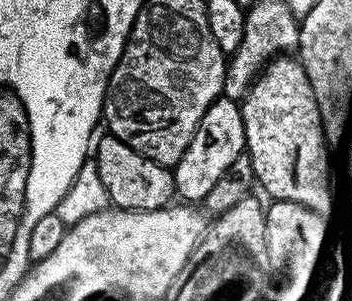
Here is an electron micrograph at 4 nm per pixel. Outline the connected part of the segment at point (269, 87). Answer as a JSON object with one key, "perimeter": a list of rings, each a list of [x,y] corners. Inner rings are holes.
{"perimeter":[[[299,58],[269,59],[264,64],[262,73],[256,76],[248,88],[247,95],[240,103],[240,112],[244,122],[244,145],[256,174],[255,182],[269,195],[269,200],[297,203],[310,211],[319,212],[324,217],[331,216],[334,186],[332,187],[332,179],[328,176],[330,144],[324,138],[318,101]]]}

